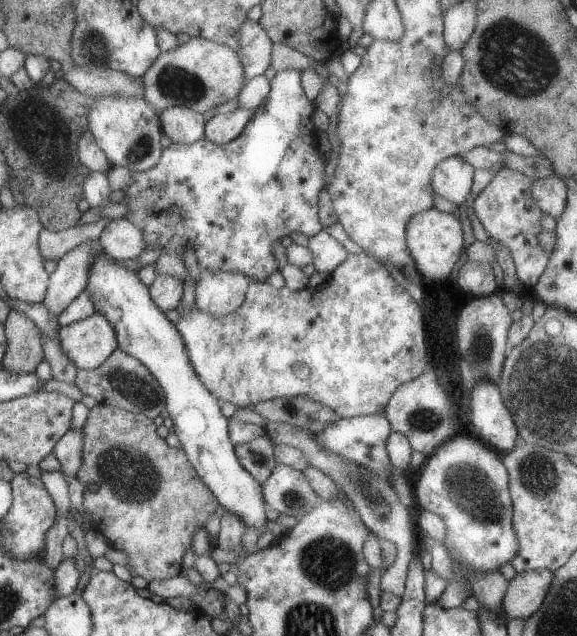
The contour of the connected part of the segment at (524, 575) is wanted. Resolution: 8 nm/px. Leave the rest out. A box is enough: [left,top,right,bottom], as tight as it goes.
[503,569,554,620]

